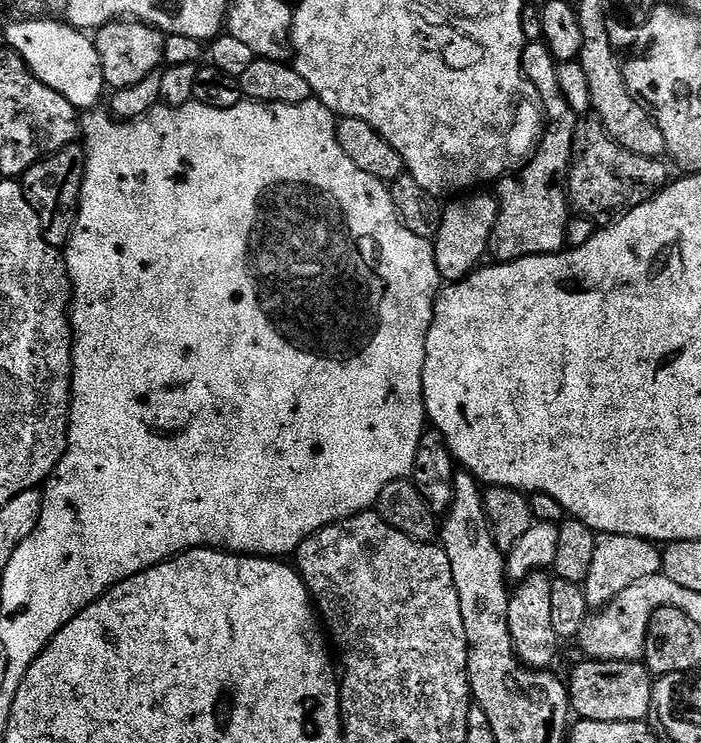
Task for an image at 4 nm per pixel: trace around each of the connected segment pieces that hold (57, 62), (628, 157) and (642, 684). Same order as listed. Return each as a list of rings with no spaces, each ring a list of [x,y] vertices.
[[[18,18],[6,28],[5,44],[21,57],[27,68],[44,85],[57,90],[78,110],[95,109],[106,92],[102,65],[93,39],[83,30],[67,21],[44,20],[45,18]]]
[[[594,114],[577,119],[572,154],[572,166],[568,170],[568,202],[575,215],[584,216],[587,220],[615,221],[624,213],[653,200],[670,183],[668,168],[663,164],[663,159],[642,158],[638,154],[630,154],[630,150],[626,150],[617,140],[612,139],[602,121]]]
[[[635,660],[583,661],[572,672],[572,681],[567,681],[570,708],[579,719],[598,722],[630,722],[648,720],[652,697],[653,675],[643,663]]]

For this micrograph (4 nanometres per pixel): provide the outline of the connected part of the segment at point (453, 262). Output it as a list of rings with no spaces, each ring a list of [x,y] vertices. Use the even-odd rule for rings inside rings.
[[[480,190],[475,194],[464,194],[453,199],[452,204],[443,209],[440,214],[440,229],[434,241],[436,249],[436,265],[440,271],[441,281],[455,282],[471,276],[481,267],[480,260],[490,252],[492,231],[498,218],[500,205],[496,203],[495,195]],[[477,195],[477,196],[476,196]]]

